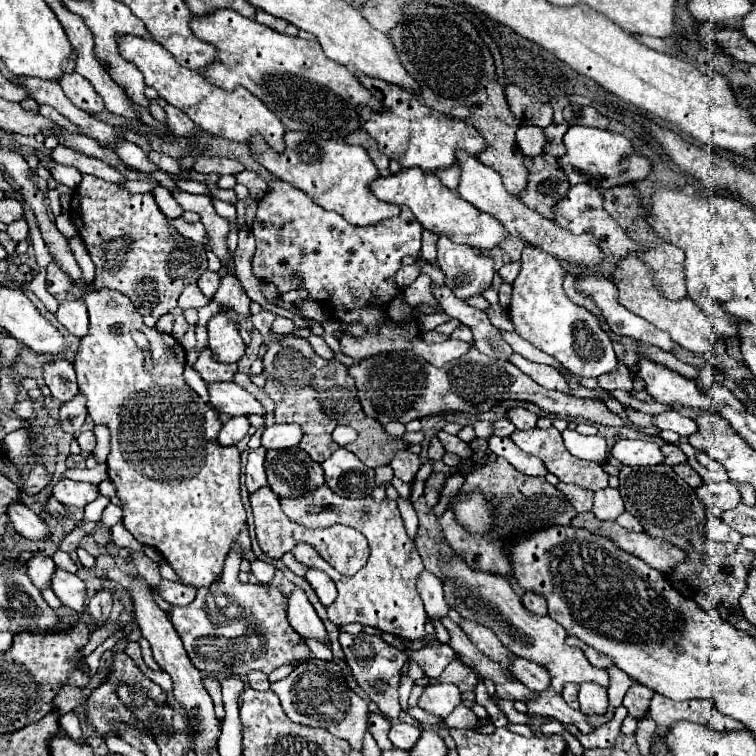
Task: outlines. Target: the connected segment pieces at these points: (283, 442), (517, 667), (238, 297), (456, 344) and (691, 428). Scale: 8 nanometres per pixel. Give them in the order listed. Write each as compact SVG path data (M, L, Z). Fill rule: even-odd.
M271 425L261 433L261 445L265 449L289 449L301 441L299 425Z
M515 657L513 659L511 673L515 675L517 681L521 681L531 691L543 691L551 683L549 681L549 673L543 667L535 665L535 663L531 663L531 661L523 659L523 657Z
M225 275L221 279L221 285L213 297L213 301L221 303L223 307L231 307L235 309L239 315L247 317L249 315L249 305L251 305L251 299L247 297L247 293L243 293L243 287L241 283L237 281L235 275Z
M273 179L267 187L267 193L257 203L257 213L251 225L251 233L257 241L257 251L253 257L253 275L261 281L273 283L279 293L305 287L309 297L323 303L329 311L331 321L339 321L341 325L361 323L365 327L363 337L353 337L347 331L341 331L341 351L347 357L363 359L369 355L385 353L385 351L415 351L427 363L435 367L443 367L445 363L459 359L469 351L469 343L465 341L443 341L443 343L425 343L421 337L418 319L412 314L413 307L405 301L403 291L395 285L395 273L401 269L401 259L405 255L419 255L421 251L421 231L423 227L417 223L415 215L409 207L401 207L399 217L385 219L383 223L375 223L371 227L355 227L341 219L341 215L331 213L315 205L301 189Z
M663 411L659 415L653 415L653 425L659 429L671 429L671 431L685 435L685 437L689 437L691 433L697 431L697 423L689 417L679 415L677 411Z

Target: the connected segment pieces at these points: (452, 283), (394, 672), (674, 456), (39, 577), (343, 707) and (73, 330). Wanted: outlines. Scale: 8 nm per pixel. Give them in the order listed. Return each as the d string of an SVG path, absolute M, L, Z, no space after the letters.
M447 237L437 241L437 265L445 273L445 285L459 299L483 293L495 275L489 255L475 253L473 247L457 245Z
M363 631L359 635L341 633L339 641L341 641L347 663L349 663L351 671L353 671L353 677L357 679L359 687L369 695L369 699L379 707L379 711L385 717L395 719L401 713L398 695L399 671L409 661L409 655L405 651L397 651L397 649L389 647L383 639L379 639L375 635L367 635Z
M661 443L661 451L663 451L663 455L665 455L665 459L663 459L663 463L665 465L679 465L679 463L685 463L687 461L687 457L685 457L685 453L677 447L677 445L671 445L671 443Z
M35 553L29 561L27 561L27 575L31 579L31 583L35 583L35 587L45 589L51 583L51 575L55 573L55 563L51 557L43 555L43 553Z
M309 659L293 669L285 679L271 683L271 689L281 699L281 705L291 721L301 725L325 725L329 733L349 741L353 749L361 749L363 733L367 729L367 703L349 689L335 661Z
M71 299L63 301L57 311L57 321L75 337L87 335L89 329L89 317L87 317L87 307L81 299Z

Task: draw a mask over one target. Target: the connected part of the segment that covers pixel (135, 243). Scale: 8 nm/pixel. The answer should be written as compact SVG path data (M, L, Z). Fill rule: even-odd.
M83 175L71 199L69 217L77 227L93 263L95 289L115 289L131 299L141 315L161 317L177 307L185 285L197 283L207 271L207 255L201 243L183 239L169 225L151 193L129 193L95 175Z

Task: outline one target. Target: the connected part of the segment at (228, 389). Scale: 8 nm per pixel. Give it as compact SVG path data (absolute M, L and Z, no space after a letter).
M211 383L209 385L211 405L219 413L227 415L261 415L265 417L263 405L237 383Z

